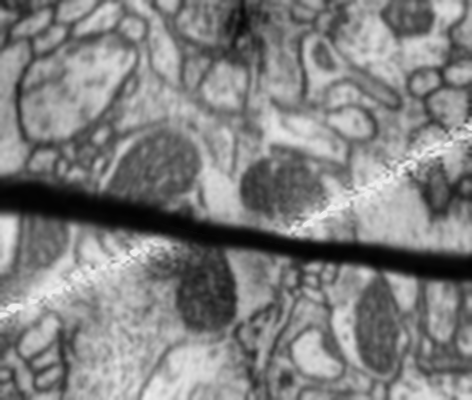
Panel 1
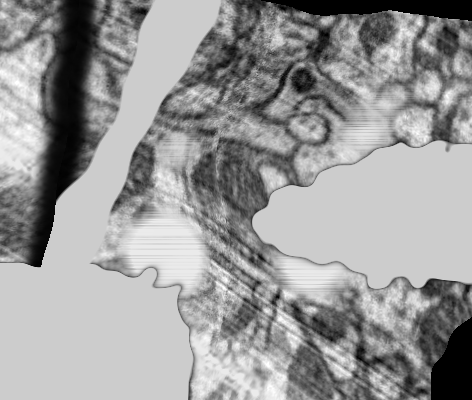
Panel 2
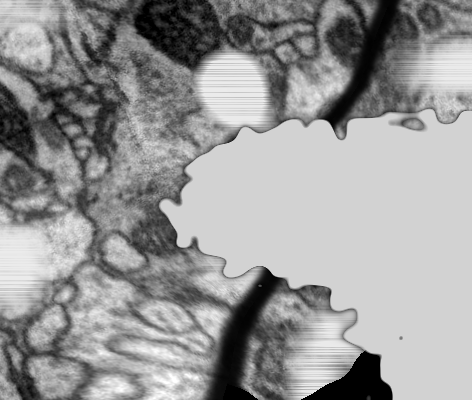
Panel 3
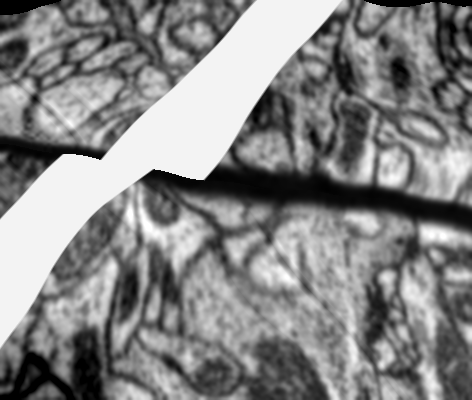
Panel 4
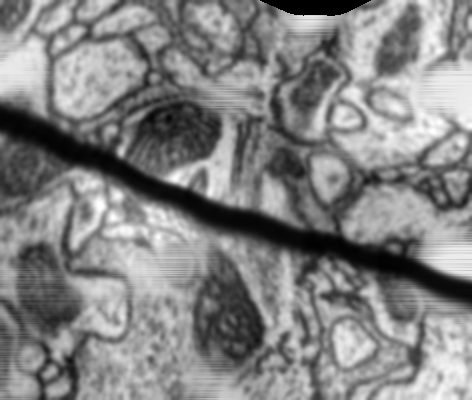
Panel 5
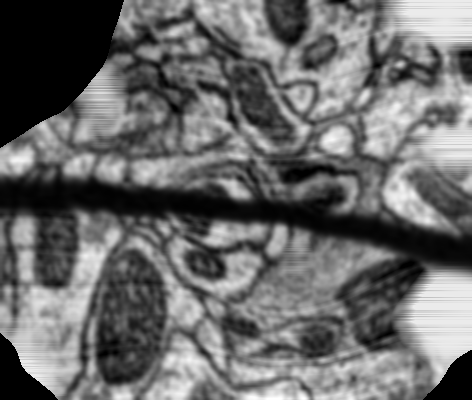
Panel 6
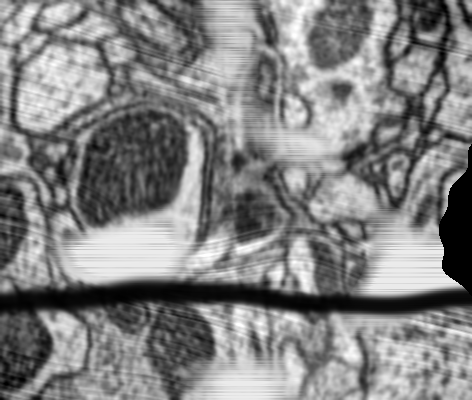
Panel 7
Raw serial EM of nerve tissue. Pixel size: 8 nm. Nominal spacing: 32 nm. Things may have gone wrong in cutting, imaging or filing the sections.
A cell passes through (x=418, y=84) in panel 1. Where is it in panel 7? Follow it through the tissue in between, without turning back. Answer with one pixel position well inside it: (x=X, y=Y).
(x=401, y=41)

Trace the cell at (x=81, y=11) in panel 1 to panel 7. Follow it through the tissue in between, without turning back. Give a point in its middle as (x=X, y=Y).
(x=57, y=15)

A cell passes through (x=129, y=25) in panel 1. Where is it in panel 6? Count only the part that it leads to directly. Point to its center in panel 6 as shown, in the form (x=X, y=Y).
(x=109, y=171)

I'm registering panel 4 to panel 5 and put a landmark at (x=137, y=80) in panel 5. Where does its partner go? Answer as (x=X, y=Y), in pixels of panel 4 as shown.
(x=113, y=97)

